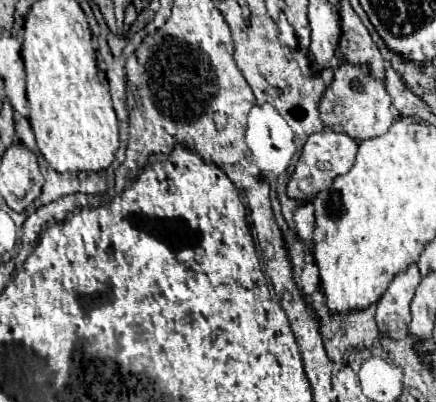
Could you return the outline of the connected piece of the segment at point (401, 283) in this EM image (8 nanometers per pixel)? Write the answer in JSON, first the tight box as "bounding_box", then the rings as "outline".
{"bounding_box":[376,264,420,340],"outline":[[[412,264],[404,274],[398,274],[392,280],[388,290],[380,298],[376,310],[376,324],[380,334],[392,340],[406,338],[410,322],[410,302],[414,298],[418,284],[420,284],[420,272],[416,264]]]}

